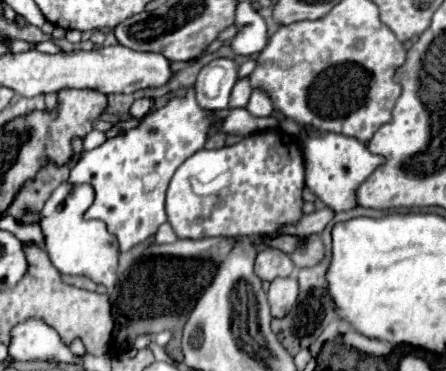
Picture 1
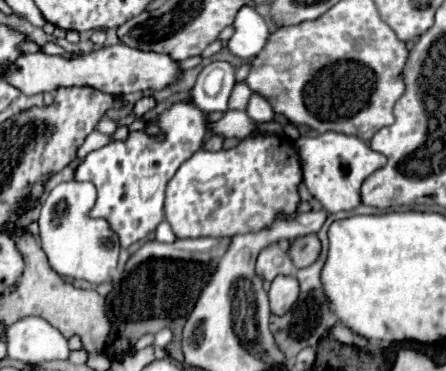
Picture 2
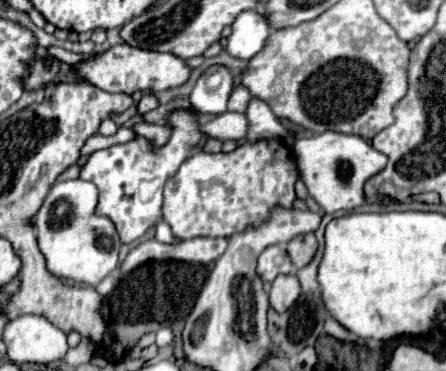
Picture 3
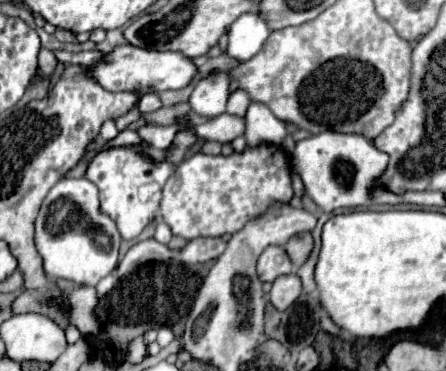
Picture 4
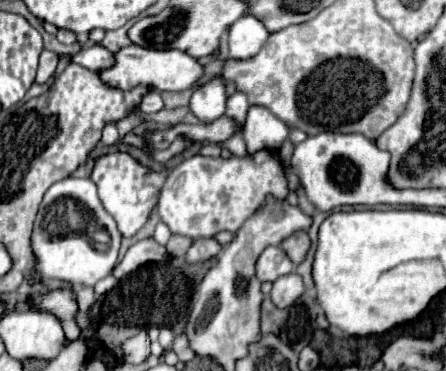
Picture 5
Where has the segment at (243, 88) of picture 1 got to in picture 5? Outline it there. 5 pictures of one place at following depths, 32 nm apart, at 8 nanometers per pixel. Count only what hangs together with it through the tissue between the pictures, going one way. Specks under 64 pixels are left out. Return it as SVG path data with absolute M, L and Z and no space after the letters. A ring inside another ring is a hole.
M234 92L228 102L226 102L226 116L232 118L240 128L244 126L244 120L246 120L246 112L248 112L250 104L246 100L246 96L242 92Z

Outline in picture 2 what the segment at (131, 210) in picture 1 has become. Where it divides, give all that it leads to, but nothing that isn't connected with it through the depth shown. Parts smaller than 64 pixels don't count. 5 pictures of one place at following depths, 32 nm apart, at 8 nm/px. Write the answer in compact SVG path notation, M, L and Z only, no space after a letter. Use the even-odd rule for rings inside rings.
M192 102L174 104L154 124L164 132L164 142L144 132L130 132L126 142L110 142L94 150L76 170L76 180L88 180L98 188L98 200L90 216L106 218L112 230L120 236L122 248L146 238L164 220L164 190L168 180L176 174L180 164L188 160L206 136L204 112Z

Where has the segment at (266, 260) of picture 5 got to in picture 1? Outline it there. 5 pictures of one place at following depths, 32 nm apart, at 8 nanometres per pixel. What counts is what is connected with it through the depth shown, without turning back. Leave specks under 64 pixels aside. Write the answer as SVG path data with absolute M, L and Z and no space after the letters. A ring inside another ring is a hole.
M264 248L256 256L256 274L262 280L272 282L278 276L290 276L294 272L294 264L290 256L276 248Z

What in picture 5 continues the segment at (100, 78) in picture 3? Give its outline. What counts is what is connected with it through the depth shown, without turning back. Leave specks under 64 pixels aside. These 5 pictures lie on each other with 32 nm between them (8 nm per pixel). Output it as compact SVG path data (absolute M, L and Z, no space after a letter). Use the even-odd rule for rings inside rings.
M128 46L122 48L120 52L116 52L116 64L104 72L100 72L100 78L110 84L110 86L118 86L122 90L130 90L138 84L156 88L156 90L188 90L192 86L196 86L196 82L204 76L204 66L188 56L186 52L180 50L148 50L148 48L140 48L140 46Z

